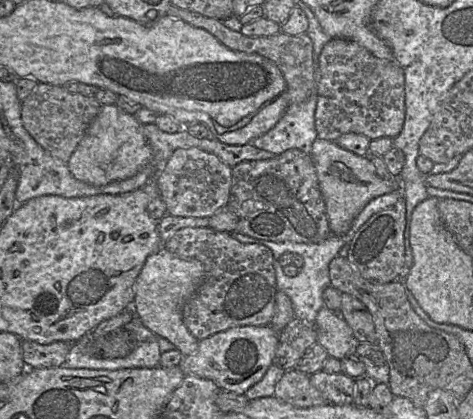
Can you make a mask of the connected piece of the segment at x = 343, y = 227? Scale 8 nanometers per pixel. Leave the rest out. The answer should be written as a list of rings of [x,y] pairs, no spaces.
[[[317,138],[310,152],[332,234],[346,235],[362,209],[374,198],[399,190],[398,178],[384,180],[375,172],[368,156],[358,156],[335,142]]]

